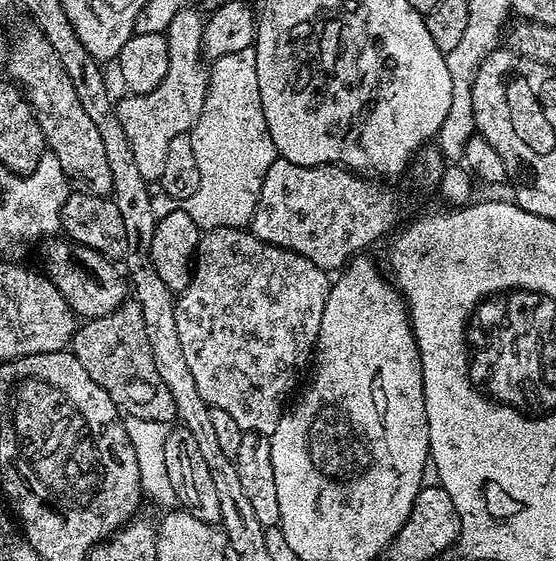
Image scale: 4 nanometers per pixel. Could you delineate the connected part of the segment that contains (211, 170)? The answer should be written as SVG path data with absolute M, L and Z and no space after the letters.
M255 46L238 49L238 53L226 53L226 57L215 60L204 112L190 134L194 157L198 157L200 184L198 193L183 200L182 209L204 233L217 227L247 228L256 211L264 178L278 157L262 113Z

